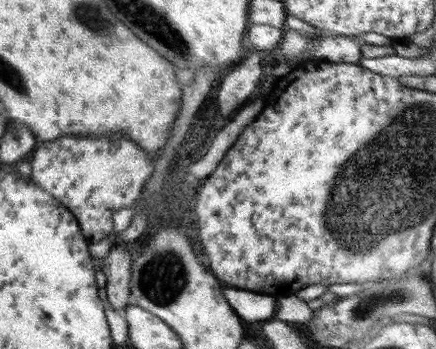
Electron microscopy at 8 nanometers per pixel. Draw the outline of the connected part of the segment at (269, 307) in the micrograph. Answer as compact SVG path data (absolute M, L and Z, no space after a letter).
M228 287L224 289L223 296L242 321L271 319L277 310L277 298L270 294L260 295L260 293Z

